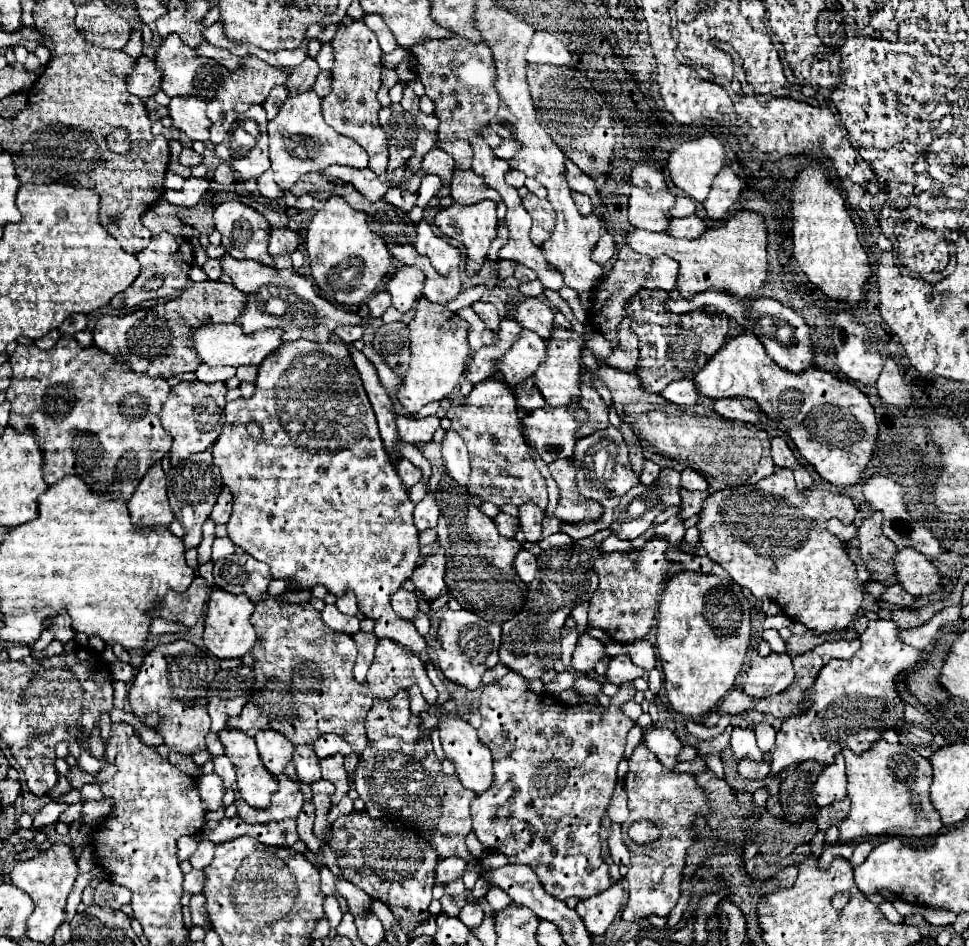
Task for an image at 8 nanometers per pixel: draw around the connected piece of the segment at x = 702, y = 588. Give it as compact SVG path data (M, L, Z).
M680 572L666 582L658 608L658 630L656 630L656 650L664 670L664 688L670 706L686 716L702 718L706 716L718 700L732 690L734 680L742 668L744 656L750 646L750 602L744 592L722 576Z

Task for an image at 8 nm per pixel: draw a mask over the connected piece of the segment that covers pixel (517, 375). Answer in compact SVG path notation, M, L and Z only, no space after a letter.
M524 330L518 342L498 362L498 370L510 386L518 386L522 380L534 376L542 360L546 360L546 342L538 334Z

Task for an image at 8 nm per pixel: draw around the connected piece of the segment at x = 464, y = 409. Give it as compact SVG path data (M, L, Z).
M492 378L476 384L472 392L462 398L462 402L454 408L450 420L452 428L466 442L470 452L472 474L468 488L472 494L478 494L482 500L492 502L496 506L536 504L542 510L546 508L546 482L528 454L528 446L520 432L516 400L508 384L502 384L502 380Z

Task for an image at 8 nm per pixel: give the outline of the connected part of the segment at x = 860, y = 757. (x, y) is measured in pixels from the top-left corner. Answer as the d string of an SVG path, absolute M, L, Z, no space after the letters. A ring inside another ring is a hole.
M878 740L868 752L854 754L852 750L842 750L846 758L848 776L848 798L852 810L848 818L838 826L840 842L852 844L868 836L902 836L910 840L926 840L936 836L942 828L938 810L930 800L932 784L932 764L922 758L916 750L902 744L888 744Z

